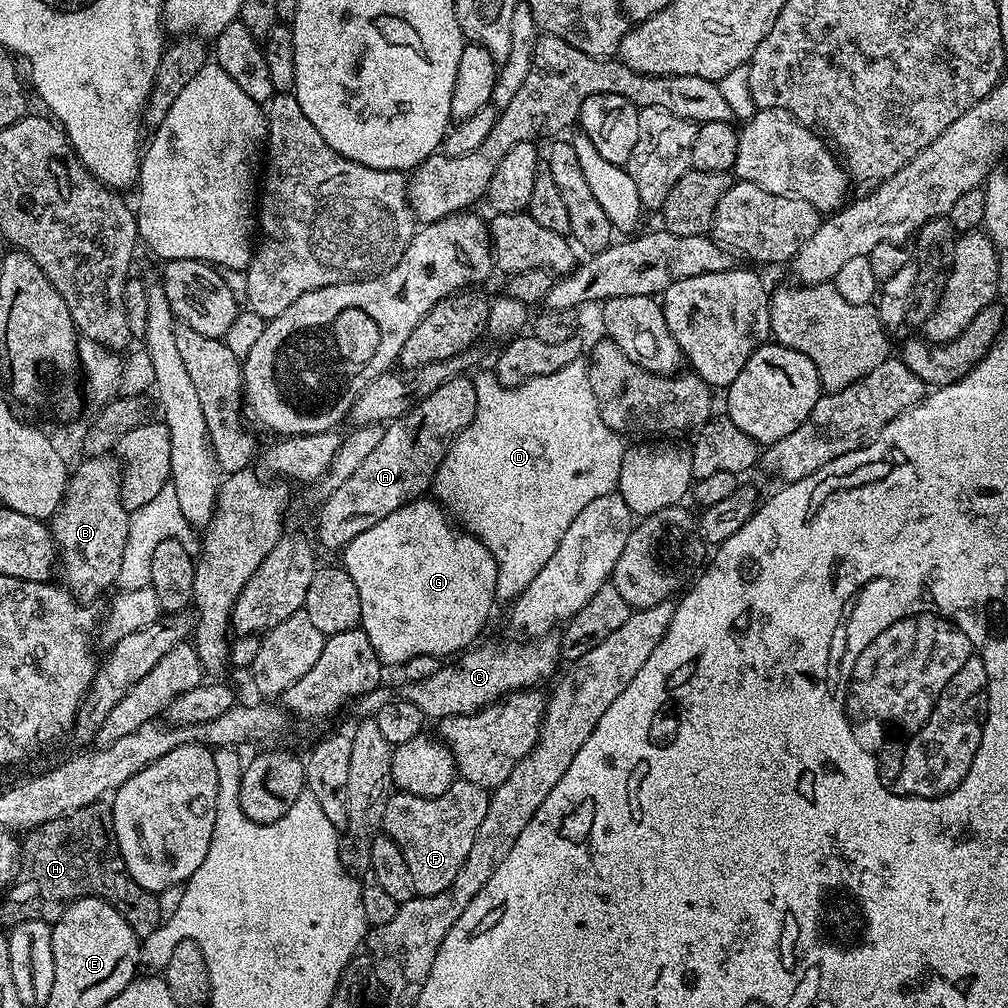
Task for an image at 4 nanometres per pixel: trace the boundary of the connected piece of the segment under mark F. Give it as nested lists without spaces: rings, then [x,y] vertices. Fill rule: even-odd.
[[[459,778],[446,794],[438,794],[434,798],[399,790],[389,796],[382,832],[398,842],[398,850],[402,850],[406,866],[410,866],[416,895],[442,894],[442,890],[454,882],[458,870],[462,870],[462,862],[466,862],[466,854],[470,854],[474,834],[478,834],[478,826],[482,826],[482,818],[486,818],[488,797],[485,789]]]

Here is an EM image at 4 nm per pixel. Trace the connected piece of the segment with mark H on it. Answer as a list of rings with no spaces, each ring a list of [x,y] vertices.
[[[104,802],[82,806],[78,810],[67,812],[65,816],[59,816],[32,829],[23,837],[20,873],[16,875],[15,880],[2,896],[4,897],[4,916],[8,922],[21,920],[54,922],[63,914],[68,905],[87,896],[97,896],[116,905],[126,918],[126,922],[130,922],[130,930],[134,930],[134,934],[138,937],[143,938],[154,934],[154,930],[158,930],[162,922],[161,897],[155,892],[138,886],[138,882],[134,882],[134,878],[126,870],[126,862],[120,853],[118,838],[114,830],[112,810]]]

